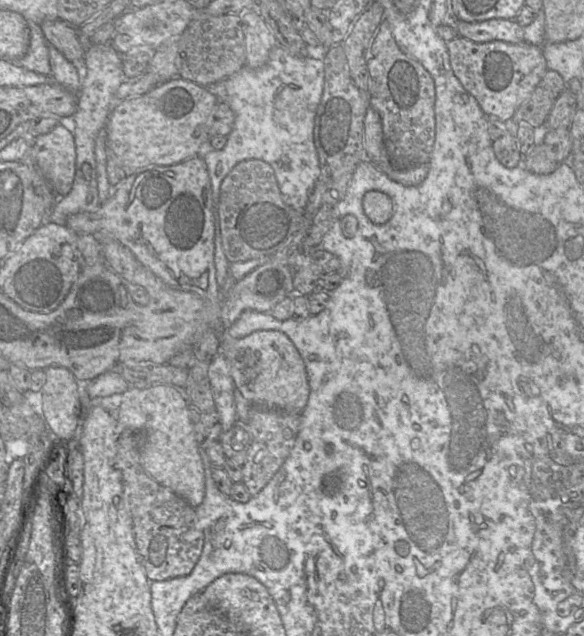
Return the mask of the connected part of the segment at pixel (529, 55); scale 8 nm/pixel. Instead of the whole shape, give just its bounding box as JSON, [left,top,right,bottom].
[447,35,548,122]

